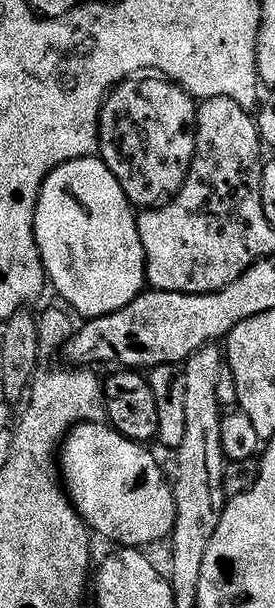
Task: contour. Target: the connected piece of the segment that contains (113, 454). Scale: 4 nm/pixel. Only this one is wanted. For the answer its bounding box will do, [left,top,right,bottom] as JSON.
[60,423,176,547]

